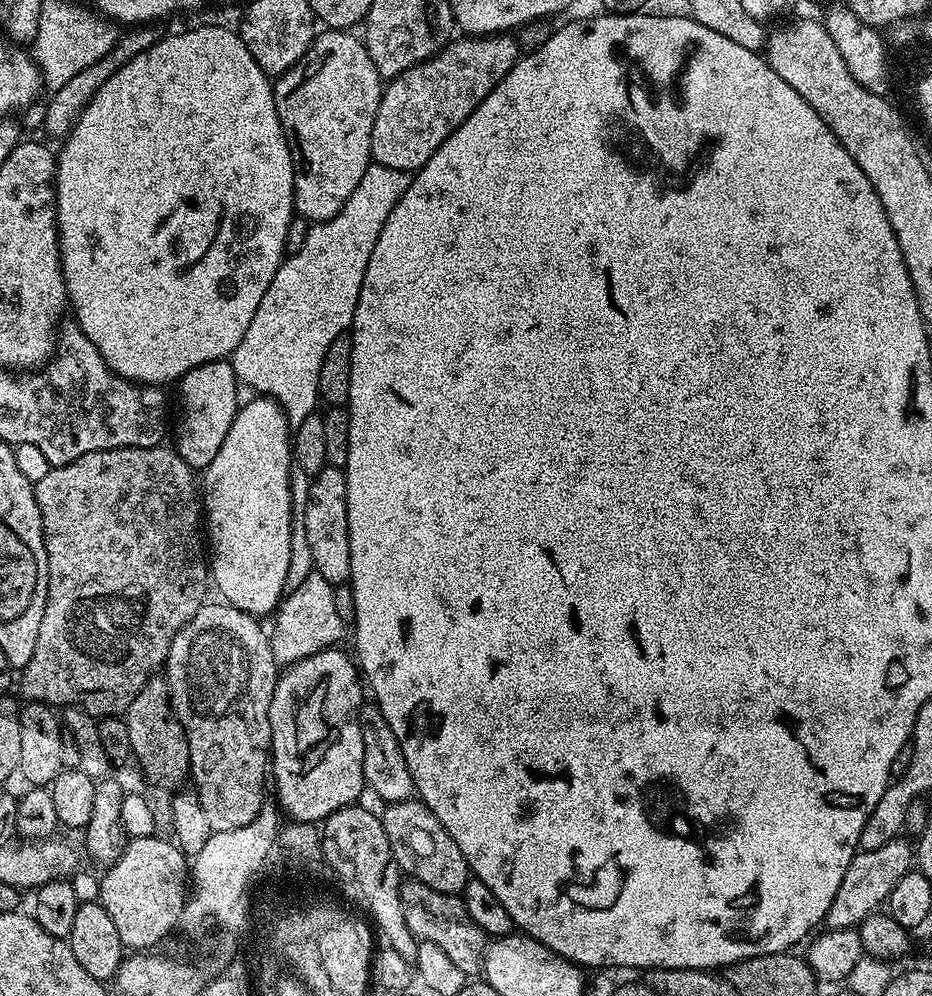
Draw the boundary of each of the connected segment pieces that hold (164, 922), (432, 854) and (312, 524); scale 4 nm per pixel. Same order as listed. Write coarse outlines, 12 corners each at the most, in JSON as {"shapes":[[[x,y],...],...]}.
{"shapes":[[[162,836],[129,839],[98,903],[128,950],[182,914],[190,868]],[[413,798],[382,819],[405,877],[463,893],[466,858]],[[325,466],[304,496],[313,569],[350,580],[343,468]]]}

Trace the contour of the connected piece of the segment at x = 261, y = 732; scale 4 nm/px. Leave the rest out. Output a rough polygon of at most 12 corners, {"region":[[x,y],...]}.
{"region":[[205,602],[166,661],[212,831],[266,797],[278,665],[261,621]]}

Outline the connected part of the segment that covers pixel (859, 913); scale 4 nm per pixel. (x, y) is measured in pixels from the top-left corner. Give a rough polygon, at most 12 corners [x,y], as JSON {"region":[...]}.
{"region":[[907,839],[857,851],[823,923],[855,929],[913,871]]}

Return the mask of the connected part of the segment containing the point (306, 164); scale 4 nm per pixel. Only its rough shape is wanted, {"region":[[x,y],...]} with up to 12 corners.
{"region":[[324,30],[272,93],[294,212],[334,218],[372,160],[382,81]]}

